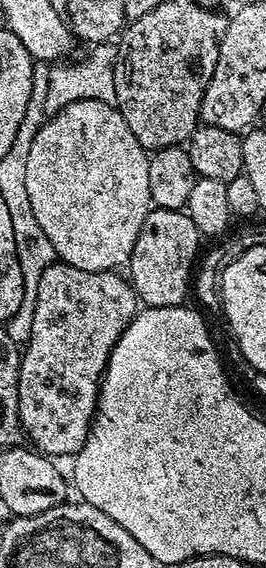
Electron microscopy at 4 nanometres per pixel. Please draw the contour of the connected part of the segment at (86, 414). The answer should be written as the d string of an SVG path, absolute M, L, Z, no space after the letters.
M57 263L42 271L34 319L30 323L30 339L20 354L18 375L18 415L20 428L37 453L53 459L71 458L86 443L96 415L96 400L100 398L100 381L110 355L126 327L136 317L138 298L135 289L116 271L95 273L82 271L73 265Z

